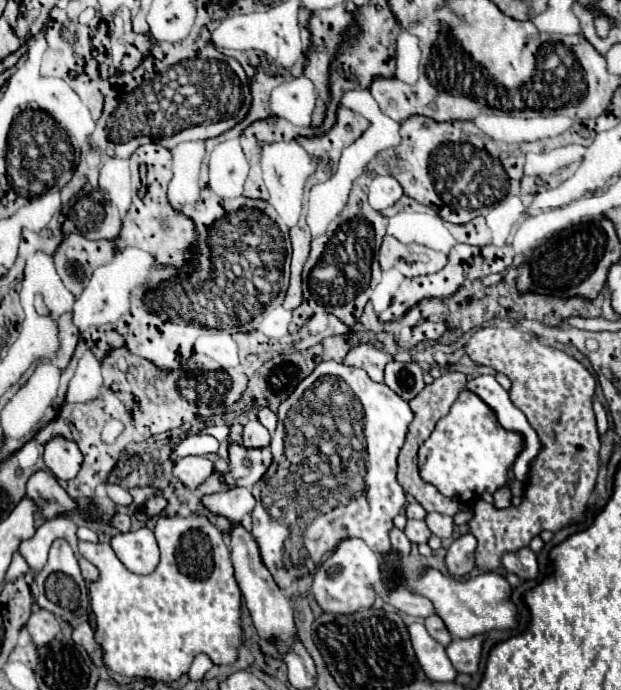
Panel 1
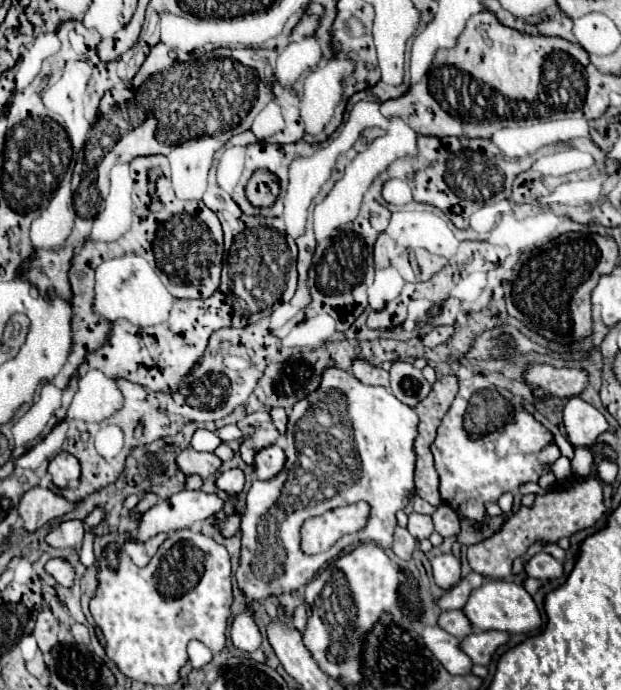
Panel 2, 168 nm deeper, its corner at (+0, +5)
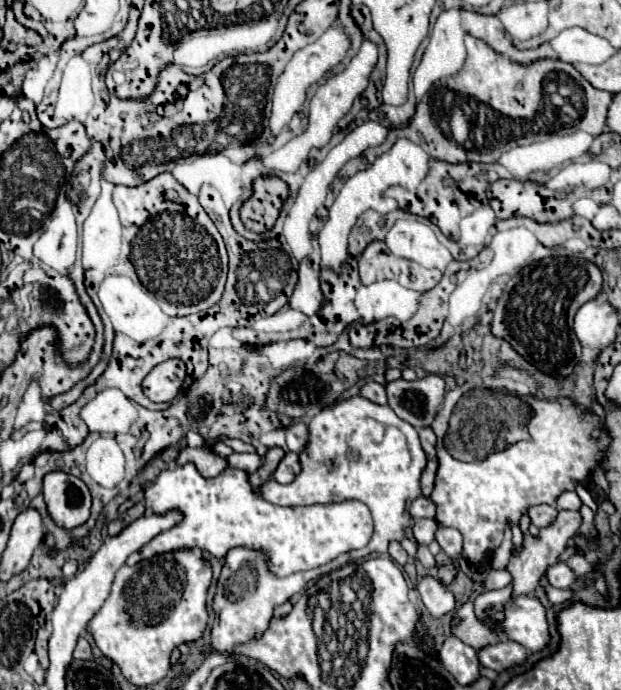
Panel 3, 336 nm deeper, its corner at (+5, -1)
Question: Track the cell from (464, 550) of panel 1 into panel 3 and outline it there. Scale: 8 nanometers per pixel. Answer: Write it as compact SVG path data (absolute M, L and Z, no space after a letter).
M424 577L418 583L418 593L422 597L422 603L426 607L426 611L438 619L446 613L450 613L454 609L454 597L450 593L450 589L446 585L442 585L436 577Z

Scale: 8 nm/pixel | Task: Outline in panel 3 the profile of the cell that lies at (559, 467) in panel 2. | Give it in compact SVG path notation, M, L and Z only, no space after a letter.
M564 491L558 497L558 509L574 509L574 511L580 511L580 507L582 507L582 501L580 501L580 497L574 491Z

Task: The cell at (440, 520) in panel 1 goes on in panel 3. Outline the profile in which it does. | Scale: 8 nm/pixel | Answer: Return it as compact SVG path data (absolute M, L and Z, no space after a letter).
M440 527L436 531L436 541L440 543L442 551L456 563L462 557L462 535L458 529Z

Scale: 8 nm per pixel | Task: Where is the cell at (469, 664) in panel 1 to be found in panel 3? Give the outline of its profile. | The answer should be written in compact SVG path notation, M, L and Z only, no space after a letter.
M500 641L498 645L490 645L478 651L482 667L490 667L498 673L504 673L516 665L526 663L528 649L516 641Z

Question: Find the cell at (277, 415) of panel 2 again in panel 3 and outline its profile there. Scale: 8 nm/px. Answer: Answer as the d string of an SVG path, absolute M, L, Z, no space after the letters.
M294 421L288 429L286 429L286 445L290 451L296 451L296 453L302 453L308 445L308 425L302 423L302 421Z

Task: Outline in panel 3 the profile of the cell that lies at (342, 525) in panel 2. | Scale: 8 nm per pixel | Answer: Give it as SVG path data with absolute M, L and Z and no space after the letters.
M192 463L162 471L144 491L146 515L164 515L166 511L180 511L182 519L172 529L158 533L140 551L132 553L126 565L136 565L154 555L202 549L224 559L234 547L262 551L268 557L268 571L276 577L286 577L296 571L316 569L334 561L338 555L362 549L372 537L370 509L362 501L334 501L302 507L280 507L266 501L260 489L252 487L248 473L242 469L224 469L218 477L204 479Z

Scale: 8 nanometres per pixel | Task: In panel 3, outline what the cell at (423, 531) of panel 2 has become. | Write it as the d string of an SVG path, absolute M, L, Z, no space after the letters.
M416 519L414 521L414 537L420 545L428 545L430 541L434 541L434 533L438 529L438 523L434 519Z

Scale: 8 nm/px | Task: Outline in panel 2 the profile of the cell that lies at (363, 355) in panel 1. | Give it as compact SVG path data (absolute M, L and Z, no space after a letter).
M355 359L351 365L351 373L365 385L381 385L381 387L389 385L389 373L385 369L375 367L367 359Z

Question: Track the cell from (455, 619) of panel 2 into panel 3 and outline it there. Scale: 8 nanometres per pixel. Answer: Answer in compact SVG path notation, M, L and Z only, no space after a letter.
M472 601L464 603L460 607L460 611L454 615L452 633L474 649L484 649L484 647L496 645L500 641L500 637L496 633L492 633L492 629L474 615Z

